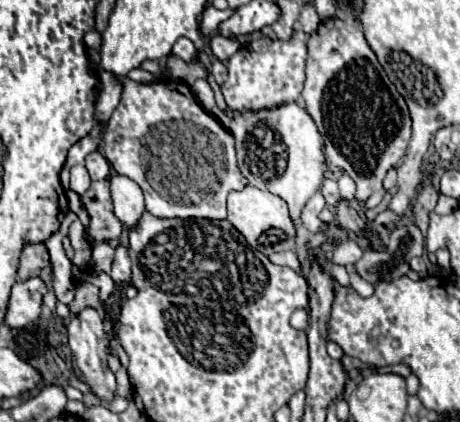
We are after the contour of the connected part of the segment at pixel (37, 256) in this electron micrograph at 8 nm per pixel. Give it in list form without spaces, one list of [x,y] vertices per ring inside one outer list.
[[[32,243],[24,245],[24,251],[20,255],[20,267],[18,267],[18,279],[30,279],[40,275],[44,267],[50,265],[48,249],[44,243]]]

